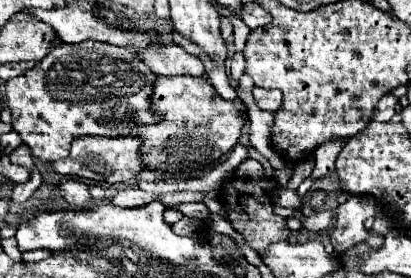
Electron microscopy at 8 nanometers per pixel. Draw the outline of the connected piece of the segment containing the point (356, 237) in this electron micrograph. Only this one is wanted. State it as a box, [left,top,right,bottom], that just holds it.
[330,196,384,254]

